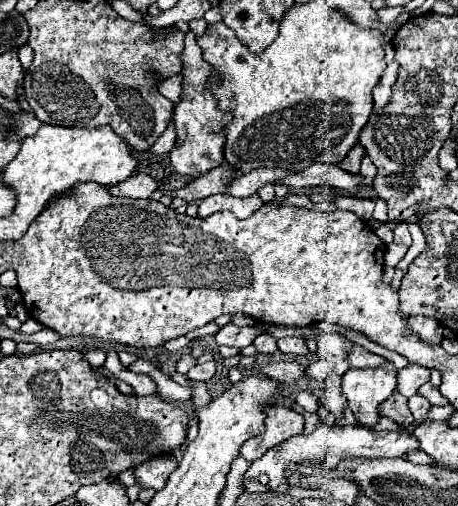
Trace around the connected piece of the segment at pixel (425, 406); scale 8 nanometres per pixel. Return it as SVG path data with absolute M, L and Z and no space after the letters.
M415 395L415 397L409 398L408 407L411 409L411 413L413 413L413 417L415 417L417 423L425 423L425 421L429 421L427 413L429 413L431 405L429 405L427 399L421 399L419 395Z

